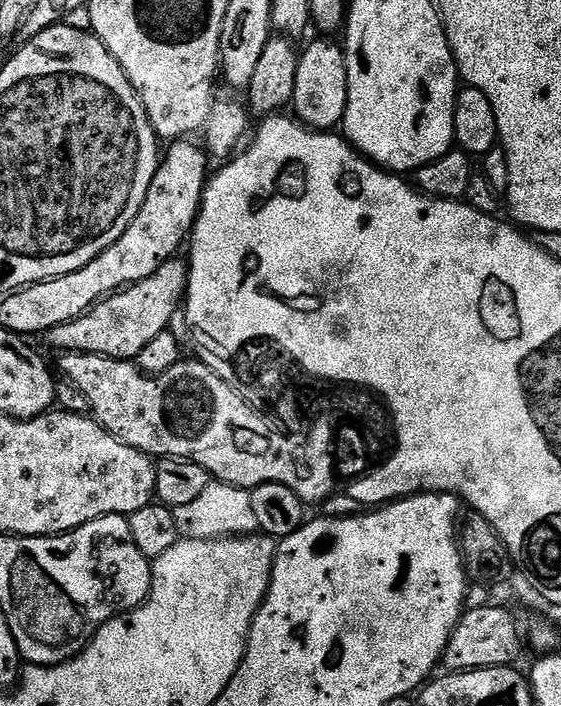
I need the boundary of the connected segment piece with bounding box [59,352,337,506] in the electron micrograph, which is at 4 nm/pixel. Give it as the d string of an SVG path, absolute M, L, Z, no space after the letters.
M70 352L59 357L63 379L78 386L92 407L91 415L110 434L114 434L126 446L134 446L153 458L177 456L198 462L209 477L233 484L239 488L253 489L270 482L290 486L305 505L323 505L337 491L336 464L332 461L332 448L324 440L293 438L251 404L247 404L236 391L224 381L223 375L207 368L199 358L182 358L166 374L145 376L135 363L127 360L111 360L109 356L86 356Z

